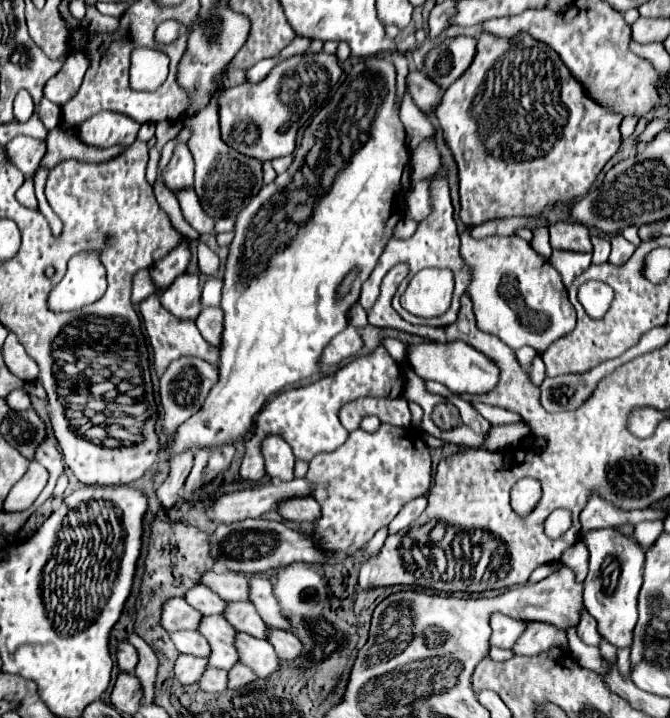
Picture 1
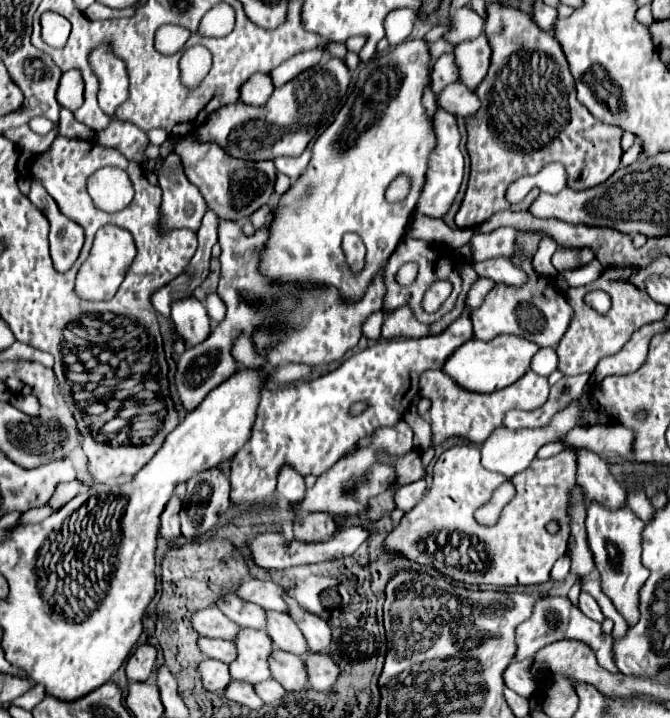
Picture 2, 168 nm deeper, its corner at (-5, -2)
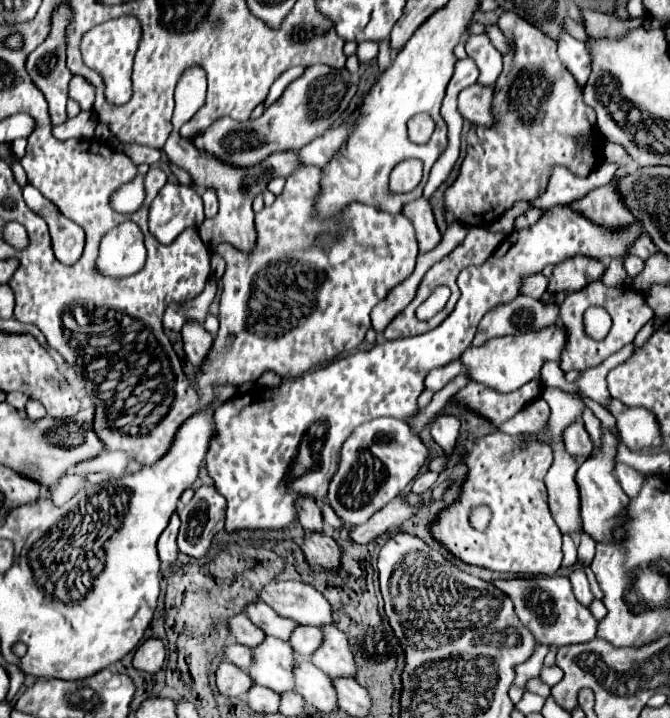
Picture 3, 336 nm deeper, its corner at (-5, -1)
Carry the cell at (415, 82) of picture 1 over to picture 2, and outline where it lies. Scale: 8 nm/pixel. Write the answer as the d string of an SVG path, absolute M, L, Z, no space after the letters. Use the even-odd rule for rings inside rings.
M448 84L438 96L436 96L436 104L444 106L444 110L448 110L450 114L462 116L466 118L468 114L474 114L480 108L480 100L476 98L476 94L462 86L462 84Z

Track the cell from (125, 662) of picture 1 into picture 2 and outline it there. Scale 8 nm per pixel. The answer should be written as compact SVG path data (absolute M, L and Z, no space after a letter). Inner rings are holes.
M150 644L138 646L126 662L126 674L128 674L130 680L144 682L144 680L150 678L154 664L156 664L156 648L150 646Z

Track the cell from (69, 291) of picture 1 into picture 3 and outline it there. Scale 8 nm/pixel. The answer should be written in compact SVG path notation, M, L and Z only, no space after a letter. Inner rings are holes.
M124 221L108 231L100 243L96 267L108 277L128 277L138 273L146 261L146 247L142 231L136 223Z

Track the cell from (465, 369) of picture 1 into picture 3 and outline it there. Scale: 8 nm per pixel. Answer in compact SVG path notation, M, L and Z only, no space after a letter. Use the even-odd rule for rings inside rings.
M554 323L540 331L532 331L526 335L516 335L516 337L498 337L488 341L482 347L470 347L462 355L462 363L466 365L472 381L484 383L486 387L492 387L500 393L508 393L508 391L520 389L528 381L540 379L542 365L546 361L560 361L566 343L568 343L566 329Z

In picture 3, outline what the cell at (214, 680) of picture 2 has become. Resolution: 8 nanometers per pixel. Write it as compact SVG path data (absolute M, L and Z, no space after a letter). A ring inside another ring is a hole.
M224 661L216 671L216 685L218 691L226 697L242 697L252 687L252 677L248 677L244 669L232 665L230 661Z

